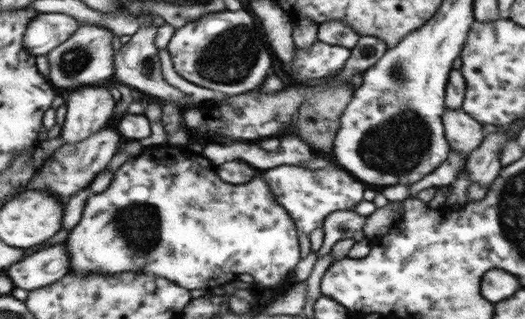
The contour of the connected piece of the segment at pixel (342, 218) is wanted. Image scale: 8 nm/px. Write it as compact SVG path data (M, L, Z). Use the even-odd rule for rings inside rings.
M339 210L332 212L323 222L324 240L317 251L317 260L332 251L333 246L345 238L353 238L355 231L362 231L366 217L354 211Z

